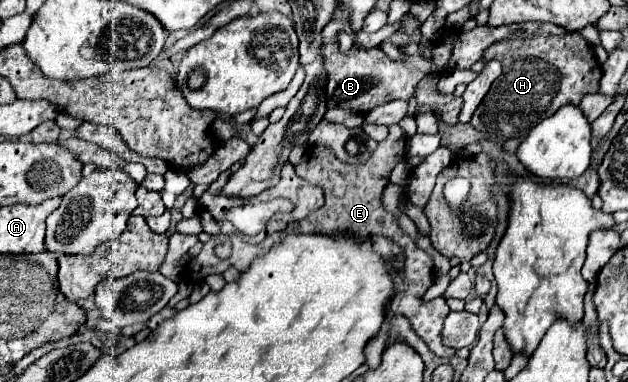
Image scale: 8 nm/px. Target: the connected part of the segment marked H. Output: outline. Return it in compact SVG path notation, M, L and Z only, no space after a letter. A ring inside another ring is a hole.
M568 31L564 35L534 35L526 39L514 33L510 39L502 39L484 49L480 61L490 59L502 63L502 75L492 83L488 95L474 111L470 125L508 153L516 153L518 145L536 123L554 115L558 107L566 103L578 105L582 95L596 93L602 77L592 45L578 31Z

